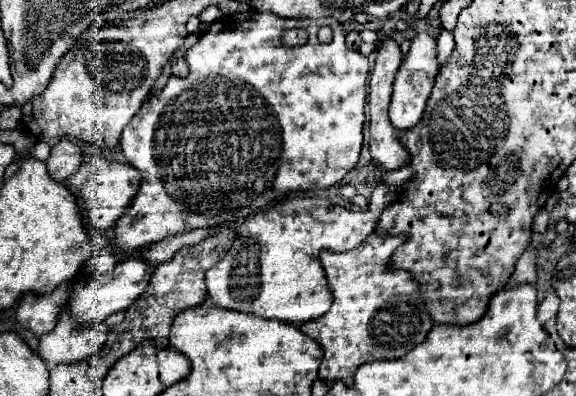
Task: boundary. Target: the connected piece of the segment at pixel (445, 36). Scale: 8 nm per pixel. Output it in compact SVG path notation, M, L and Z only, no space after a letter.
M442 30L438 36L438 62L444 64L454 50L454 36L448 30Z

